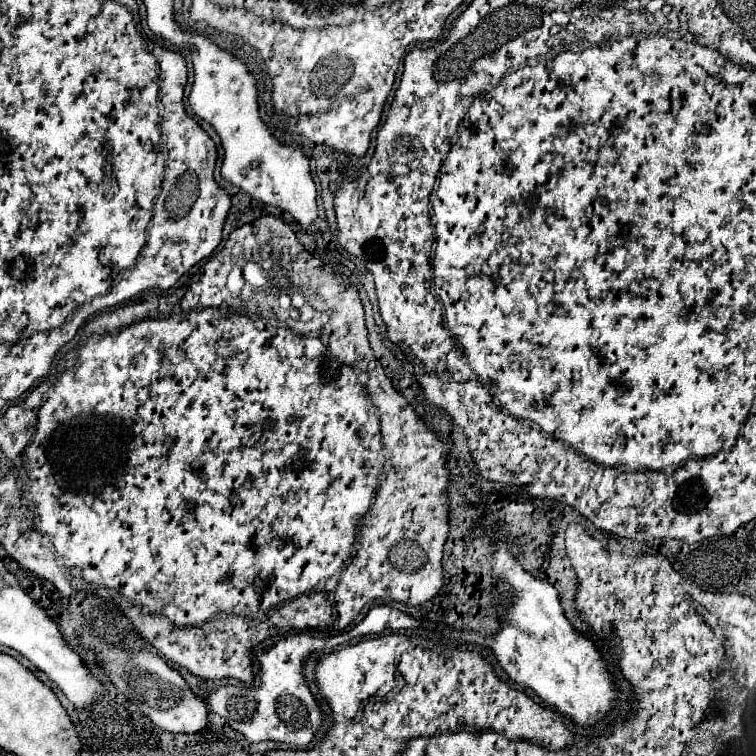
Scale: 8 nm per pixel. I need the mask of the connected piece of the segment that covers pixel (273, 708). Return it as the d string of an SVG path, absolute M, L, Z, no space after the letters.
M374 606L368 615L349 632L343 632L331 638L321 639L311 637L304 633L291 634L284 640L280 640L272 650L258 654L262 672L260 672L260 686L258 688L246 688L246 686L220 686L216 692L212 692L206 702L208 708L216 714L220 714L234 730L244 734L248 742L286 742L292 748L306 748L318 728L322 726L324 714L312 696L308 682L304 678L304 660L312 653L322 652L326 648L336 648L340 644L346 644L348 640L356 637L367 637L372 634L384 634L388 630L414 630L414 628L426 627L429 620L414 620L404 612L392 610L388 606Z

